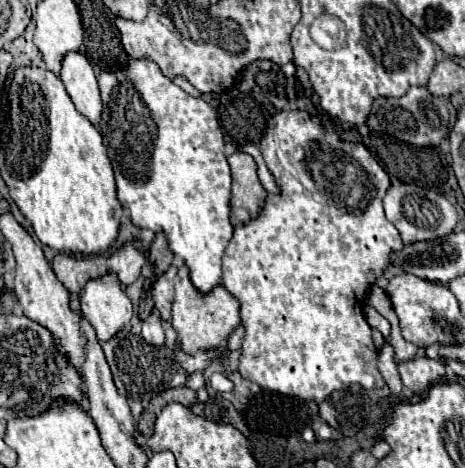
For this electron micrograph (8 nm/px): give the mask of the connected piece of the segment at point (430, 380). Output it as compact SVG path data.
M426 356L398 364L398 372L400 372L402 384L412 394L422 394L432 384L436 384L438 380L442 380L446 376L444 364L436 362L436 360L430 360Z

